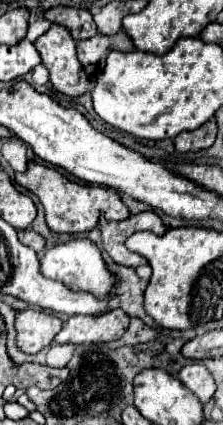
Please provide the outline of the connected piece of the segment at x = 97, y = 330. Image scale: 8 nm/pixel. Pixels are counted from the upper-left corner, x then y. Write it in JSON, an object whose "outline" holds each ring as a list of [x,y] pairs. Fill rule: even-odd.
{"outline":[[[114,309],[108,313],[102,313],[98,317],[86,317],[86,315],[74,315],[68,317],[62,331],[54,337],[56,343],[106,343],[120,339],[130,325],[128,313],[122,309]]]}

